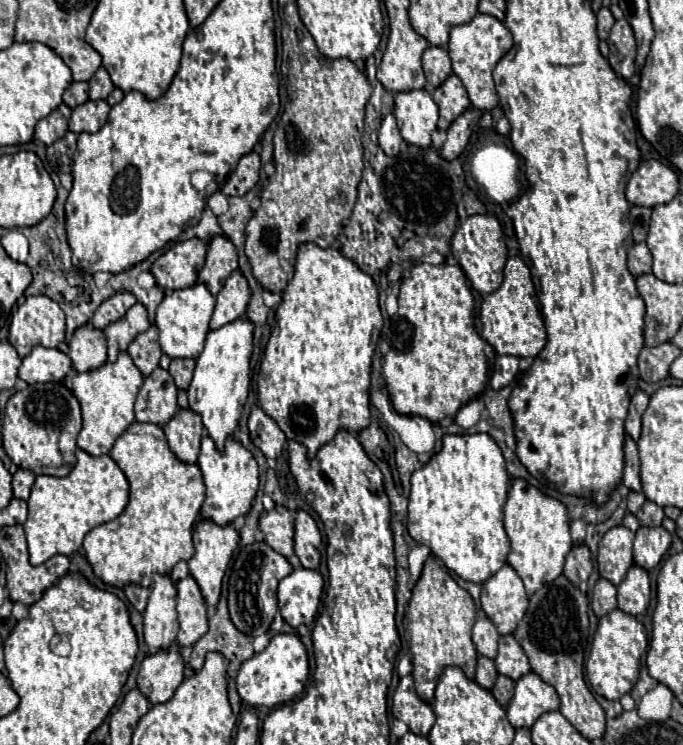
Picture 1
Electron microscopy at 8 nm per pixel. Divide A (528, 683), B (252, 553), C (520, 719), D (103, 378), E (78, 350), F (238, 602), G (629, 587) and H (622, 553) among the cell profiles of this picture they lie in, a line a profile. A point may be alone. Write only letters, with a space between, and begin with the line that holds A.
A C
B F
D
E
G
H

